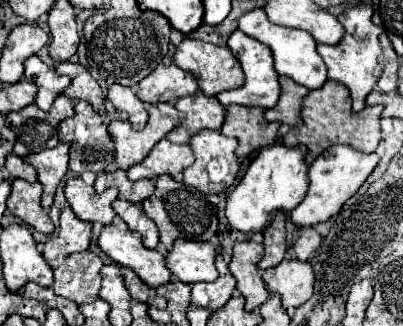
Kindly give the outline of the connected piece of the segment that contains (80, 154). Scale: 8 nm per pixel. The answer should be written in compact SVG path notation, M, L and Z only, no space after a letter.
M78 101L76 107L74 107L74 115L64 119L60 125L58 125L58 135L60 135L60 141L62 143L70 143L70 165L68 169L82 175L84 171L92 171L92 173L102 173L106 171L108 165L114 163L114 141L112 141L112 135L108 131L108 125L114 121L114 119L126 119L126 113L94 113L90 103L86 101Z

